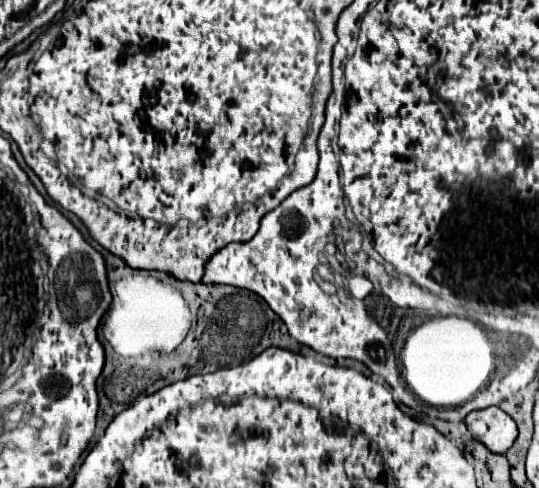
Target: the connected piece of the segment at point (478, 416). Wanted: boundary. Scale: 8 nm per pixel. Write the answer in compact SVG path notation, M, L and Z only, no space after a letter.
M498 406L470 412L464 422L472 438L496 454L506 454L518 436L516 422Z

